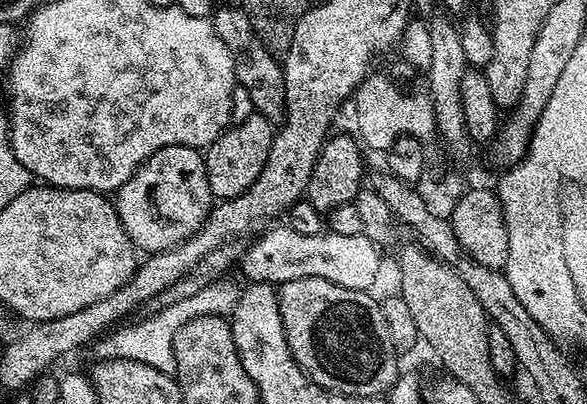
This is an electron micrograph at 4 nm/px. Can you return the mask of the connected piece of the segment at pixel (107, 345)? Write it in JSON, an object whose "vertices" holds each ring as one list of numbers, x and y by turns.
{"vertices":[[230,278,217,280,212,282,212,286,204,286,204,290,192,294,192,298,184,298,184,302,176,302,176,306,172,306,160,314,146,316,141,318,142,320,135,319,117,330,111,331,93,345,92,351,95,352,95,357,104,360,135,360,152,364,156,370,161,372,173,373,174,335,178,333,178,329,193,320,195,316,212,316,233,312,236,302,240,302,241,297,242,288,234,285]]}

